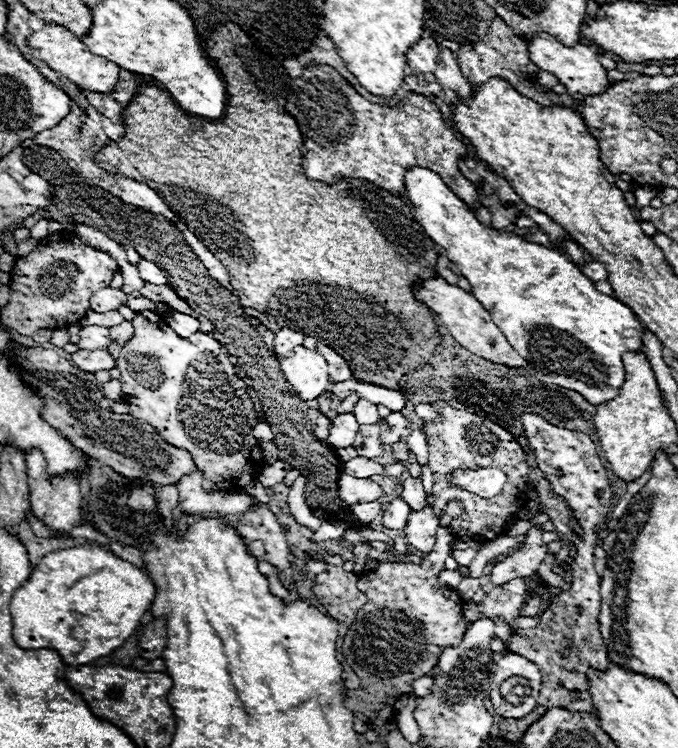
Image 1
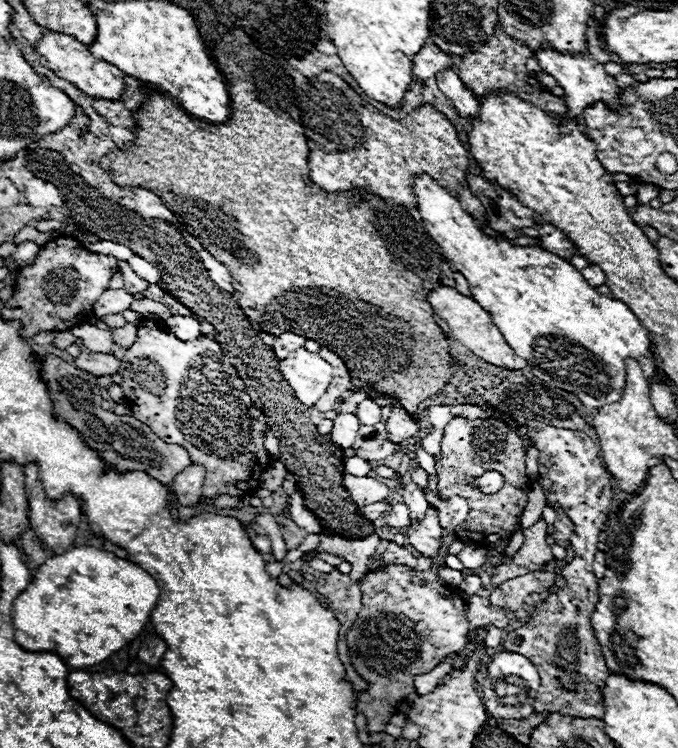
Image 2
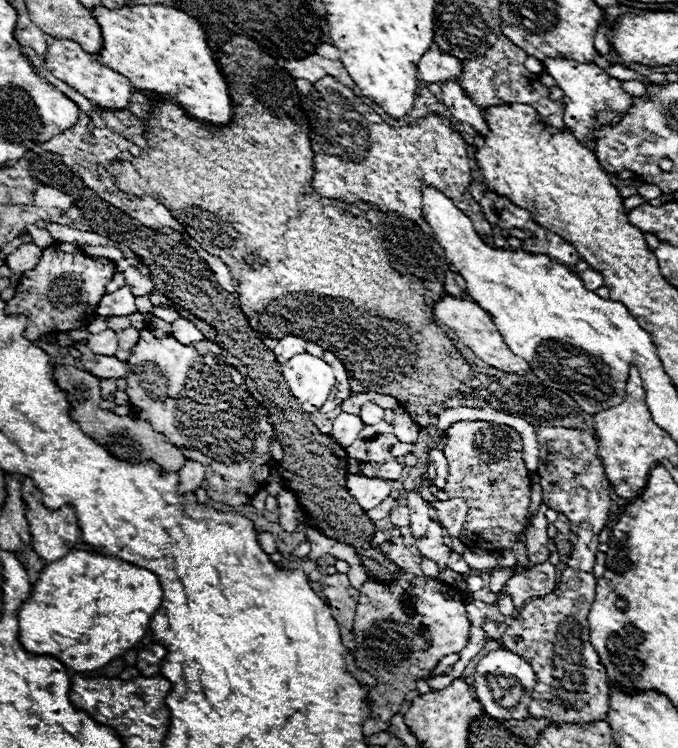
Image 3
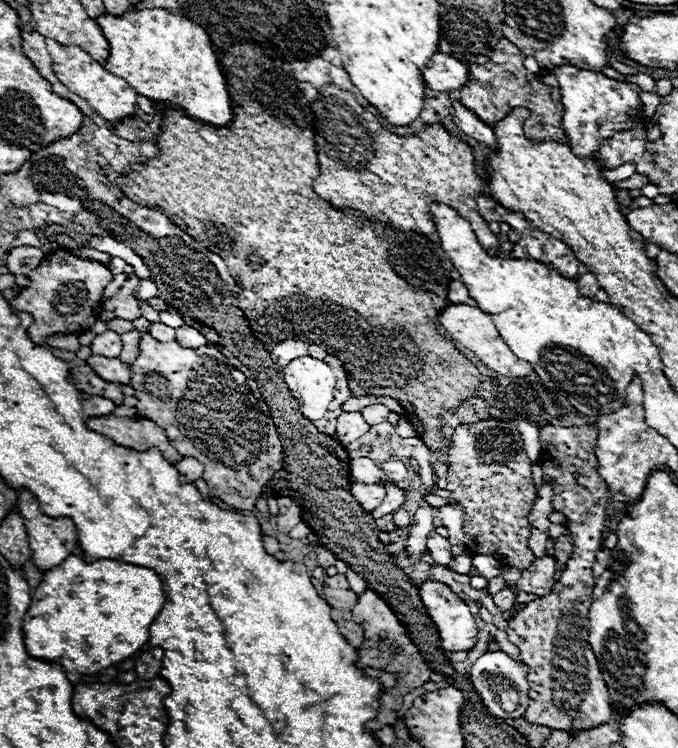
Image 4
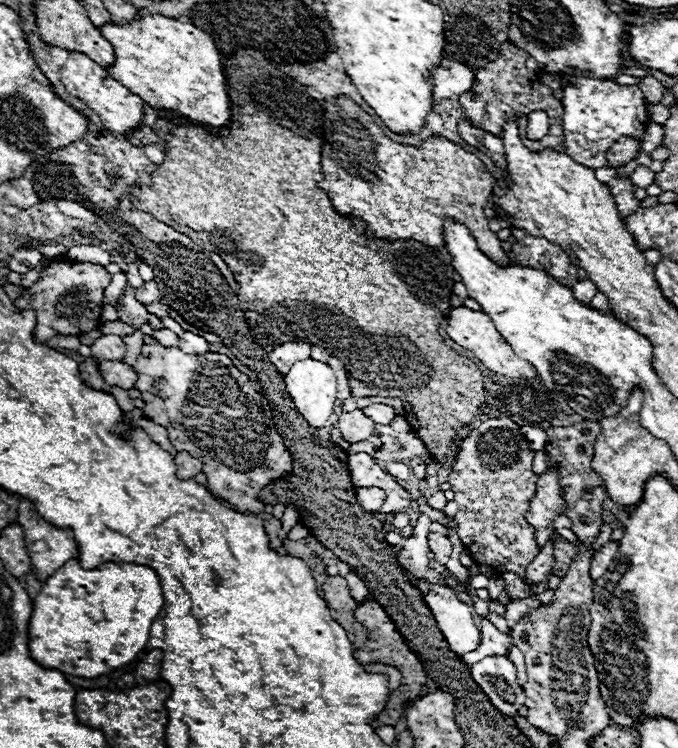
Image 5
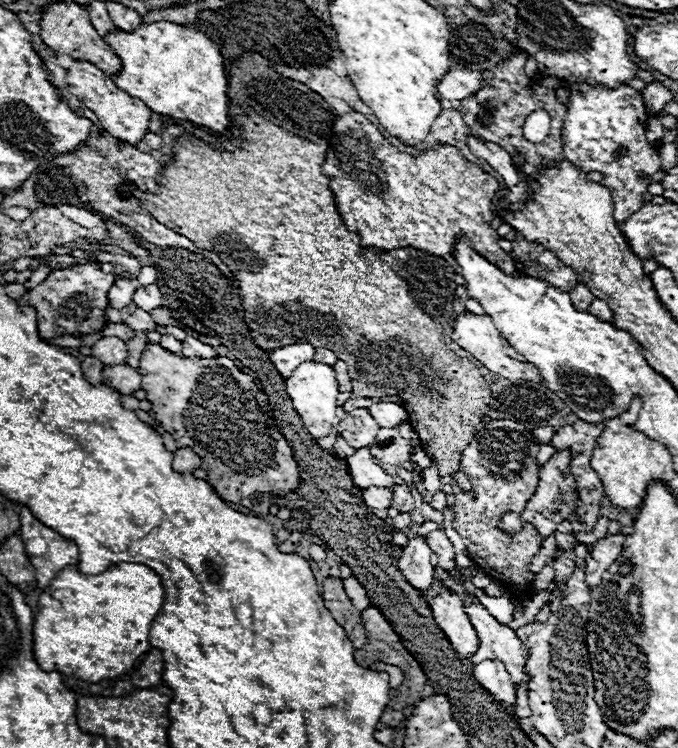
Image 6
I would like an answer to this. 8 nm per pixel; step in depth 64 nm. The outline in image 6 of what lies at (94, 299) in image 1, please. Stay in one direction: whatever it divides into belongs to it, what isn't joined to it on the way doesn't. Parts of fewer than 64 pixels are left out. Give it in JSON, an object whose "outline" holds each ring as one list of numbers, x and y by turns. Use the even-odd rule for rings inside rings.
{"outline":[[130,302,126,308,120,310,120,316,122,316,122,322,128,324,132,330,136,332,146,332,146,330,156,330,156,324,154,320,150,318,150,314,142,308,138,308,134,302]]}

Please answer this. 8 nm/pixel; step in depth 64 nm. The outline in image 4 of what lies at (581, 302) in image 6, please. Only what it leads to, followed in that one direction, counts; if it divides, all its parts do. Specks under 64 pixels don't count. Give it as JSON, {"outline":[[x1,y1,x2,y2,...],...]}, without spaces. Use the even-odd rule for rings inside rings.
{"outline":[[586,272,586,274,578,276,578,286,580,286,582,294,590,294,590,298,600,290,598,280,594,278,594,274,592,274,592,272]]}

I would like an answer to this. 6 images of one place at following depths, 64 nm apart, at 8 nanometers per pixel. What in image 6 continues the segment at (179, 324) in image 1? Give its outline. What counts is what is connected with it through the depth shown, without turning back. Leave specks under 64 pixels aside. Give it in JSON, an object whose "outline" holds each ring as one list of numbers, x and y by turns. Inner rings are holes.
{"outline":[[186,336,186,340,182,342,182,354,196,356,196,358,210,358,216,352,214,352,214,348,210,344,204,344,194,336]]}

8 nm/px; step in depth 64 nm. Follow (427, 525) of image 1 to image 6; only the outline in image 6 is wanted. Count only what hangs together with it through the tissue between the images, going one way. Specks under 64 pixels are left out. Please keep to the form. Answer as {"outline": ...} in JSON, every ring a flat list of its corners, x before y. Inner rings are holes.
{"outline":[[434,530,426,536,426,542,430,546,430,550,438,556,436,562,440,568,452,570,454,568,454,546,452,542,446,538,444,530]]}

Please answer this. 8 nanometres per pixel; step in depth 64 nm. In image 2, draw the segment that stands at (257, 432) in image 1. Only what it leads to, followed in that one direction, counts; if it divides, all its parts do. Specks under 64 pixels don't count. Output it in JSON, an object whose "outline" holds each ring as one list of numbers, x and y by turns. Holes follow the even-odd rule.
{"outline":[[270,429,264,431,264,446,271,456,280,455,278,439,271,433]]}

